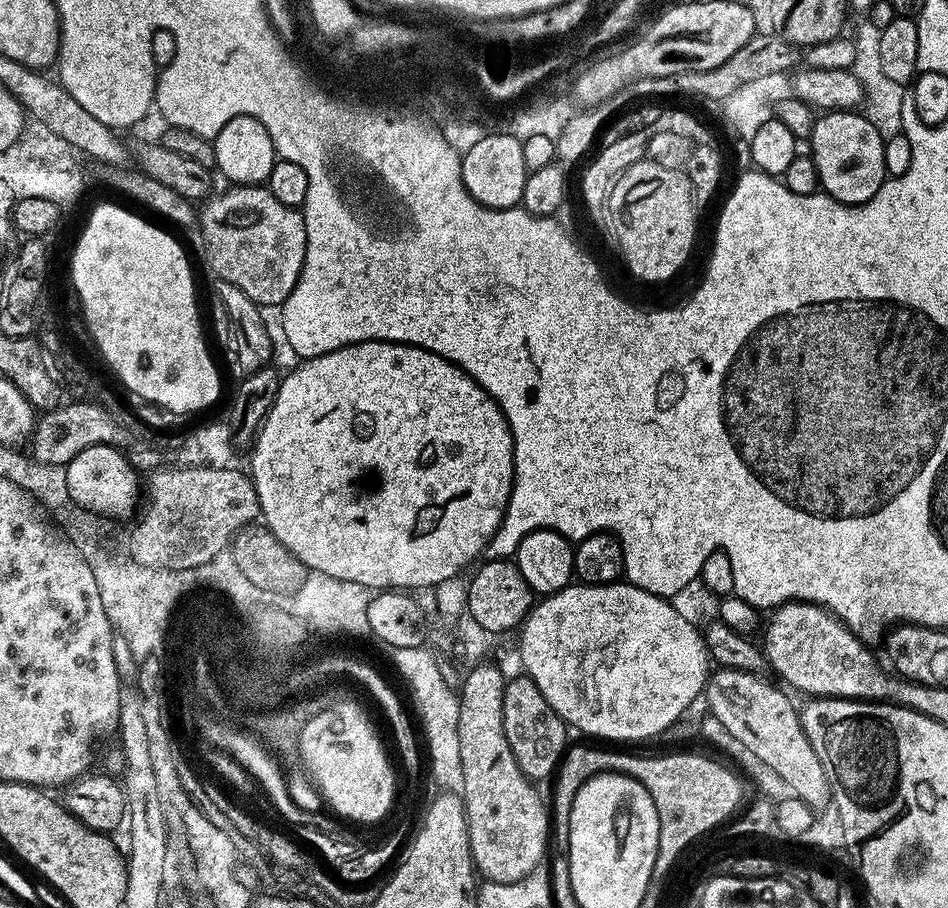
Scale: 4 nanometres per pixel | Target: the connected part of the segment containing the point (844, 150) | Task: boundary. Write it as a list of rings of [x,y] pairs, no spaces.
[[[832,110],[812,125],[810,155],[816,164],[816,173],[820,175],[819,187],[827,195],[833,196],[842,204],[864,204],[884,185],[884,142],[878,130],[868,121],[868,117],[856,110]]]

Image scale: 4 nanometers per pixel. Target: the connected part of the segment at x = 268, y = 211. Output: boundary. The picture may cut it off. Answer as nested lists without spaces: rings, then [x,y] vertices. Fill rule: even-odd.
[[[232,186],[221,196],[212,194],[199,205],[198,229],[204,243],[204,260],[213,272],[212,276],[233,283],[259,306],[279,306],[290,294],[300,277],[300,270],[306,254],[305,213],[286,206],[274,198],[266,186]]]

